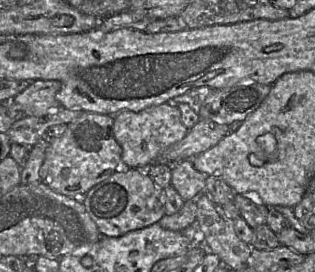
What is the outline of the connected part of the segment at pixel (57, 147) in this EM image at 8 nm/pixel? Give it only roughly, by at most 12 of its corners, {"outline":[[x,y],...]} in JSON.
{"outline":[[86,112],[51,139],[40,180],[83,200],[117,172],[111,115]]}

